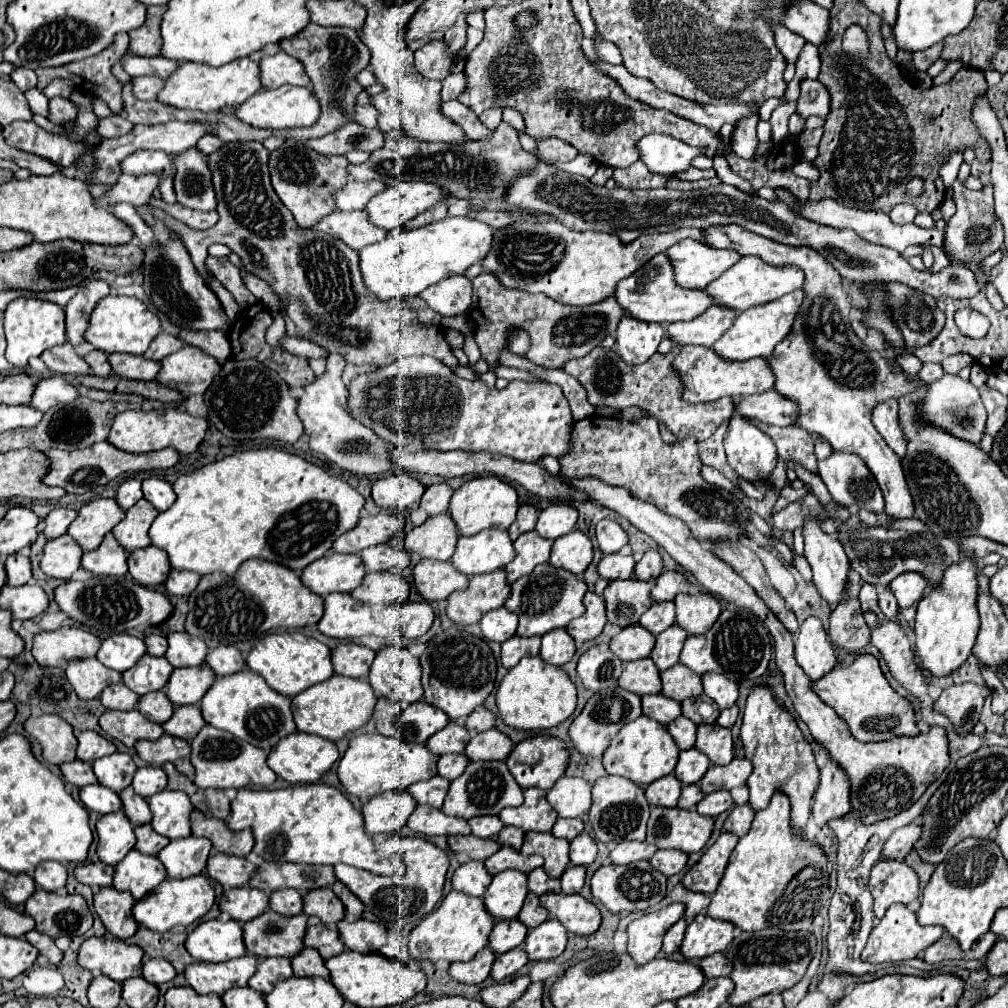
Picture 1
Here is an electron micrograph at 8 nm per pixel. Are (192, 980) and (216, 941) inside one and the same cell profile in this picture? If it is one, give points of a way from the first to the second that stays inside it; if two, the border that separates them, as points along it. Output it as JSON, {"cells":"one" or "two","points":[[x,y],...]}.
{"cells":"two","points":[[194,961],[206,963],[221,963],[228,962],[233,958],[240,958],[241,956],[246,956],[247,954]]}

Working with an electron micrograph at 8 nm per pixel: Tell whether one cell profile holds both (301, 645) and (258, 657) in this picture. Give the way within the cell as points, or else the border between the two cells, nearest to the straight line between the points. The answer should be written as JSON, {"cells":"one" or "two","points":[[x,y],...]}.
{"cells":"one","points":[[286,651]]}

